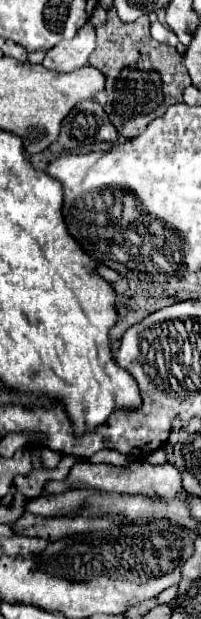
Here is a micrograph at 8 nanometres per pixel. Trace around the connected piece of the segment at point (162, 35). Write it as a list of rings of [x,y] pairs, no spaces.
[[[157,20],[151,22],[151,34],[153,34],[155,40],[159,40],[159,42],[163,42],[163,44],[171,44],[171,46],[175,46],[175,44],[179,42],[177,36],[175,36],[175,32],[169,30],[169,28],[165,28],[165,26],[161,26]]]

